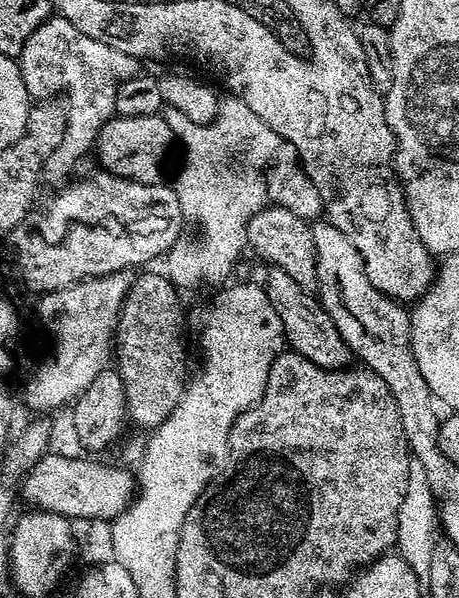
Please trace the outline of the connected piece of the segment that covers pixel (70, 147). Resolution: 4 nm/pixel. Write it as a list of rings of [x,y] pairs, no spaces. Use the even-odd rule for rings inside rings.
[[[53,16],[29,36],[17,61],[30,97],[65,94],[61,141],[43,161],[53,176],[65,180],[90,148],[92,151],[101,128],[114,117],[120,85],[139,76],[140,59],[86,36],[67,18]]]

